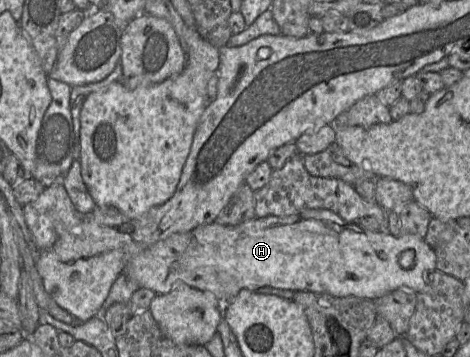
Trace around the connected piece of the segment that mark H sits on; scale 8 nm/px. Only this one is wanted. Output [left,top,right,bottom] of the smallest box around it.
[124,209,436,304]

